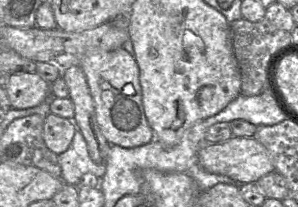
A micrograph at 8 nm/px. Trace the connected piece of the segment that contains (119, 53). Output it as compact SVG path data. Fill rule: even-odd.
M121 47L85 55L80 61L80 67L94 101L96 121L110 145L134 148L156 139L143 108L139 67L130 53Z

